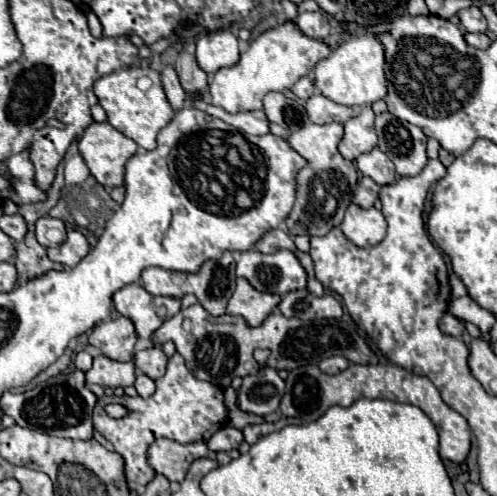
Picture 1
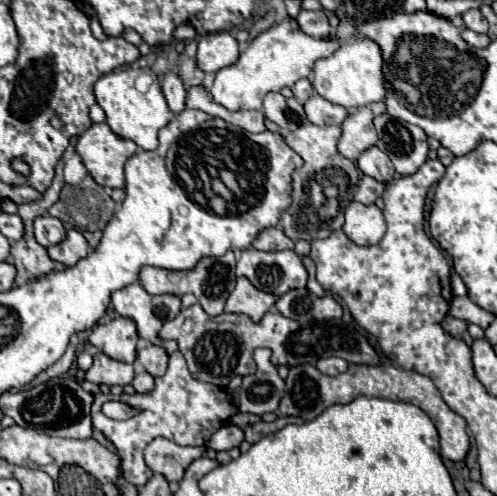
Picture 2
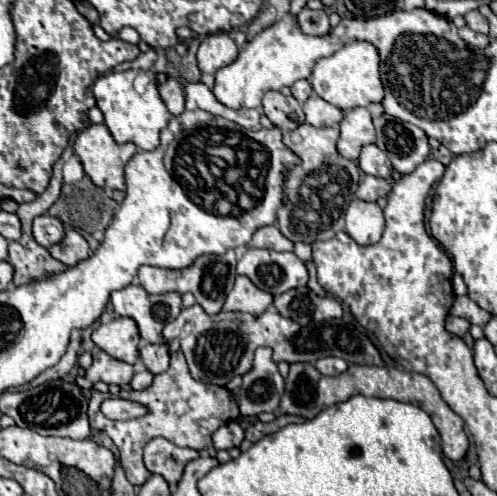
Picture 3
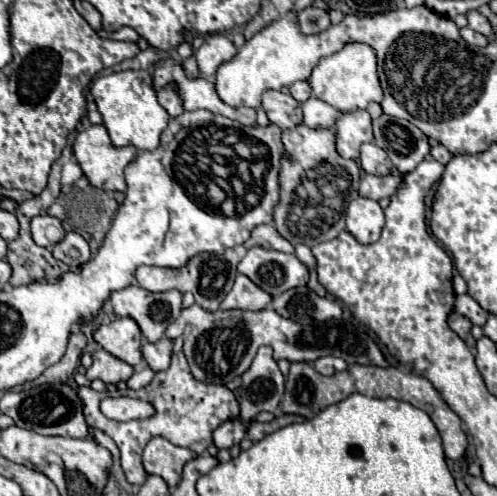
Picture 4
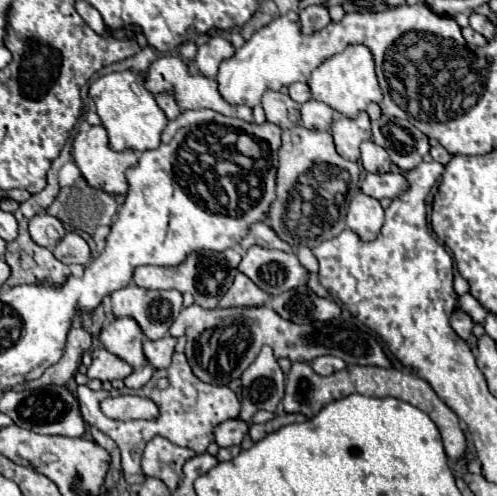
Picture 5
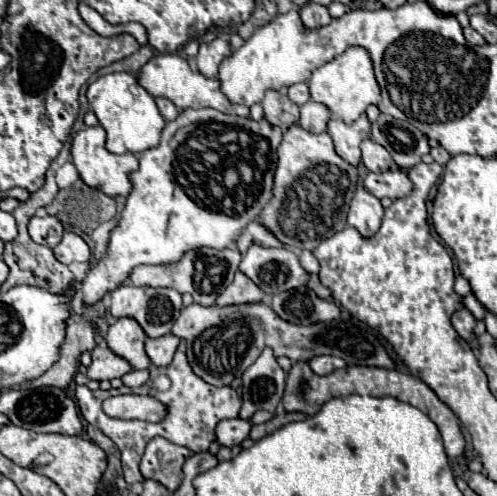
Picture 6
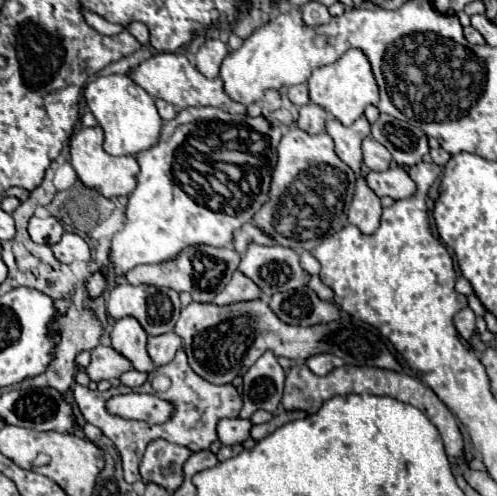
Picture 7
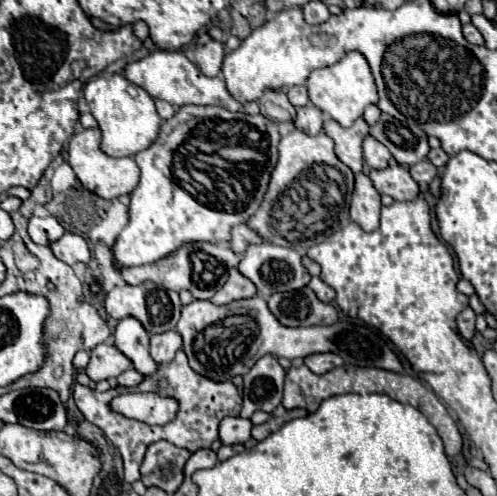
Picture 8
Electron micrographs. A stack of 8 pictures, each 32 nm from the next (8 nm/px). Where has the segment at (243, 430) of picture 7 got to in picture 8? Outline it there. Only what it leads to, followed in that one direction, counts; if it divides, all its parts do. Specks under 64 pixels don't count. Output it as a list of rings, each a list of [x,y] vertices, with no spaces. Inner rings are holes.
[[[224,418],[220,422],[220,440],[222,444],[244,444],[250,440],[252,422],[244,418]]]

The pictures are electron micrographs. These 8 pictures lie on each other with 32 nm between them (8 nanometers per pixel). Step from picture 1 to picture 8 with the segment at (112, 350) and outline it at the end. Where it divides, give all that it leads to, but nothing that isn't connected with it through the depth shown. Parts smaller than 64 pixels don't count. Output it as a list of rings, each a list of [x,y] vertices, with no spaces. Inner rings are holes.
[[[136,318],[120,320],[114,330],[114,336],[116,348],[132,360],[134,368],[142,376],[152,376],[158,370],[158,364],[152,360],[148,350],[148,332]]]

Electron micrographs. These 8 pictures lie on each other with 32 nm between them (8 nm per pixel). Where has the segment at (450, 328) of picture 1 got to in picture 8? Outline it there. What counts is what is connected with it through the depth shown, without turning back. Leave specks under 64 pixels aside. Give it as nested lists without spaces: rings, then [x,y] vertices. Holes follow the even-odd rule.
[[[468,306],[466,310],[462,310],[456,318],[456,324],[458,324],[458,330],[460,334],[466,338],[466,340],[472,340],[476,328],[474,328],[474,322],[476,322],[476,312]]]

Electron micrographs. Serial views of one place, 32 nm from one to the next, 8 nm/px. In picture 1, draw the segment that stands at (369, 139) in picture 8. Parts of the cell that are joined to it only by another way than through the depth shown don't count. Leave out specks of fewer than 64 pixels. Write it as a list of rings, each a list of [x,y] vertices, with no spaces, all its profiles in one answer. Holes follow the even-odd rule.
[[[378,148],[358,156],[356,158],[356,166],[358,166],[358,170],[364,176],[370,176],[372,180],[376,180],[382,186],[384,184],[392,184],[396,180],[392,164],[390,164],[390,158],[382,150],[378,150]]]

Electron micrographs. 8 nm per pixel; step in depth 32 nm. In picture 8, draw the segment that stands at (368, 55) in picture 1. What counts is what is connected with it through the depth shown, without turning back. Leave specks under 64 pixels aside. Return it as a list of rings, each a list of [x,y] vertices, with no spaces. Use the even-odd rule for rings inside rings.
[[[350,52],[348,56],[344,56],[334,66],[320,68],[320,70],[312,70],[312,74],[310,74],[308,82],[306,82],[306,88],[308,88],[310,102],[318,110],[326,112],[340,126],[352,126],[352,122],[362,116],[362,112],[364,112],[366,106],[378,102],[376,84],[374,84],[370,66],[368,66],[366,58],[360,56],[358,52]]]

